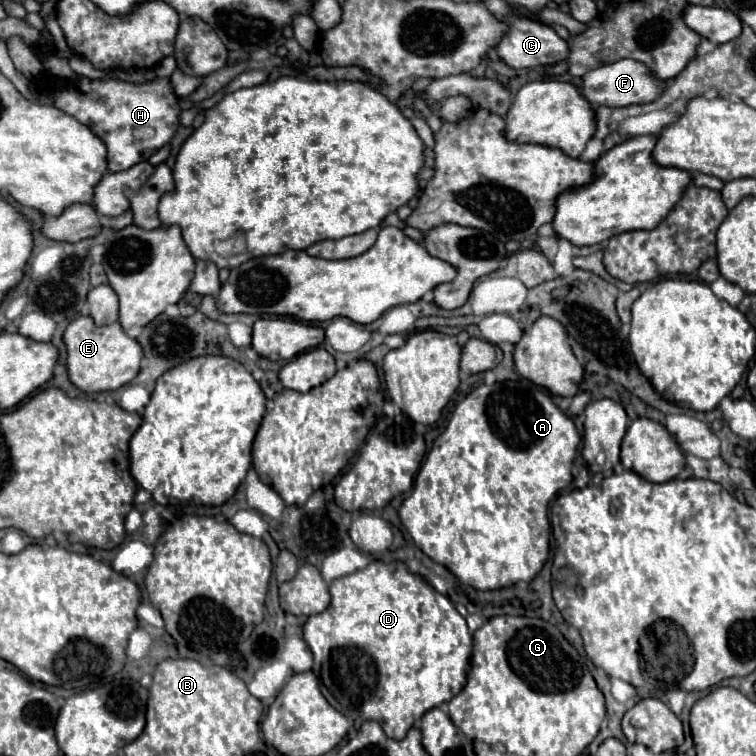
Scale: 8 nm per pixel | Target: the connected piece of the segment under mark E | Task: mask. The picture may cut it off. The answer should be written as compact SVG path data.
M80 316L68 324L64 342L68 348L68 376L72 384L84 392L118 390L120 386L134 380L140 372L144 350L140 350L140 344L130 338L118 322L98 328L90 316Z

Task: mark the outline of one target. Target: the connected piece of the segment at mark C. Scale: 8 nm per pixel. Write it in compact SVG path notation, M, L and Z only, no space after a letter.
M512 16L508 20L508 34L500 40L500 44L496 46L496 50L500 52L502 60L512 66L512 68L534 68L534 66L546 66L546 64L556 64L568 58L570 48L568 42L564 38L560 38L550 26L542 24L542 22L534 22L528 18L516 18Z

